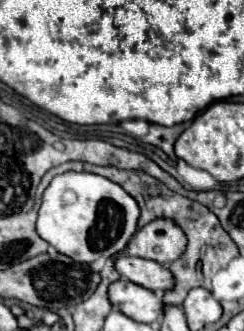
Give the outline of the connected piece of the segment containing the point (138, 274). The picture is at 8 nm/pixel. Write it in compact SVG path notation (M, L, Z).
M121 256L117 262L115 262L115 268L117 272L147 288L147 290L171 290L175 286L175 276L171 274L171 270L167 270L165 266L161 266L159 262L153 262L153 260L145 260L145 258L133 258L133 256Z

